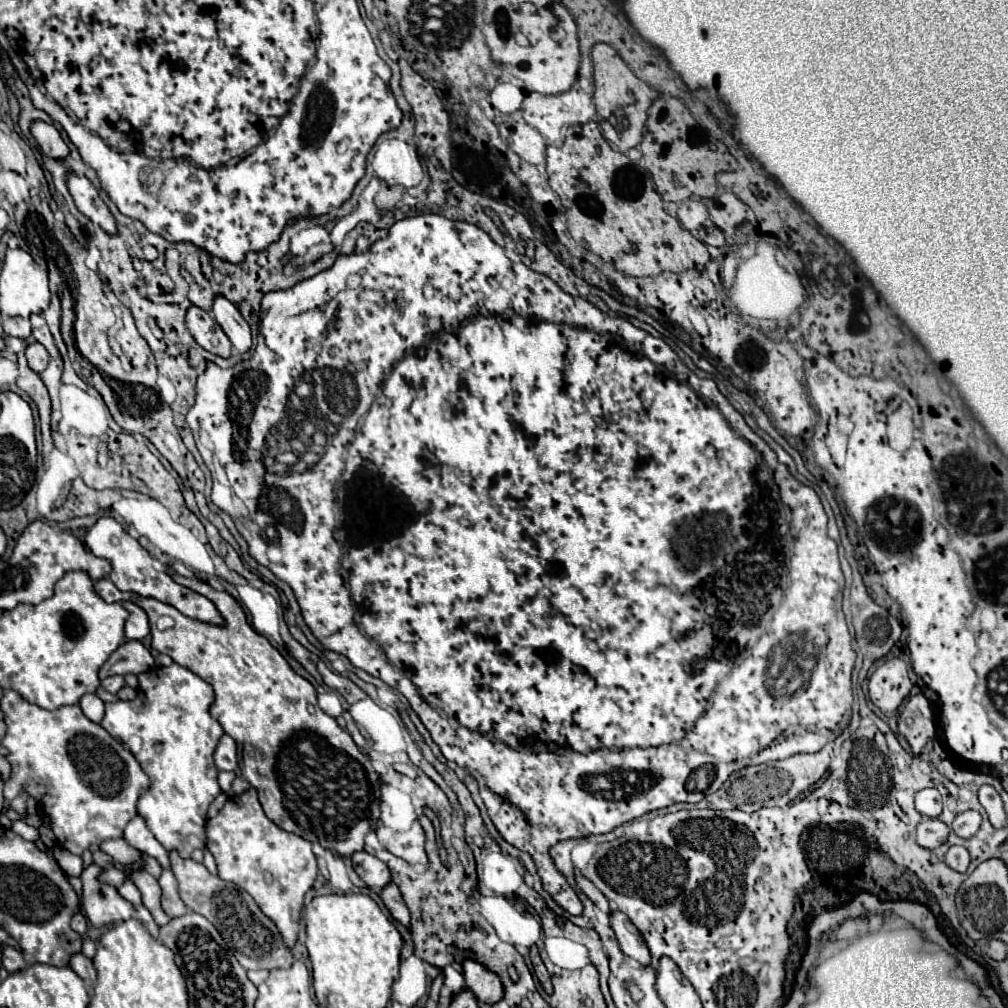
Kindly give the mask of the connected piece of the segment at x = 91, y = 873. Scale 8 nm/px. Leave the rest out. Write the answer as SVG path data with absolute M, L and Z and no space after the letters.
M91 865L83 869L83 913L95 927L103 927L109 923L117 923L123 919L125 905L129 905L115 887L97 881L101 873L99 865Z

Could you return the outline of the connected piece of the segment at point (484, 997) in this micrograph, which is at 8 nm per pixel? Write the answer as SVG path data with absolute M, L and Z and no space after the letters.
M471 959L463 961L463 977L465 977L467 989L473 991L477 1001L493 1005L503 999L503 985L499 977L489 969L485 969L483 965L479 965L477 961L471 961Z

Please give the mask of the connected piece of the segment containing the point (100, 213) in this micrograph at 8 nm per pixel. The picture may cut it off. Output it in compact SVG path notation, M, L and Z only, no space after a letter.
M73 171L67 173L67 189L77 205L77 209L89 217L95 225L105 229L107 233L115 233L115 217L107 209L107 205L101 201L97 189L91 185L87 177L79 177Z

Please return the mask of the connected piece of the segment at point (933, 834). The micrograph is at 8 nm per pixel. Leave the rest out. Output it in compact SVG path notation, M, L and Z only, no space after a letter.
M923 819L917 825L917 843L923 849L937 849L947 841L949 827L939 819Z

